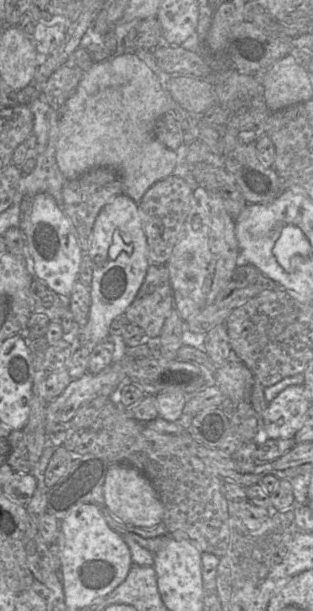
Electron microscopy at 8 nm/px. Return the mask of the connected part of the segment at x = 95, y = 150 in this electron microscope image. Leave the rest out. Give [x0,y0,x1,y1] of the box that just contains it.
[56,52,178,203]

